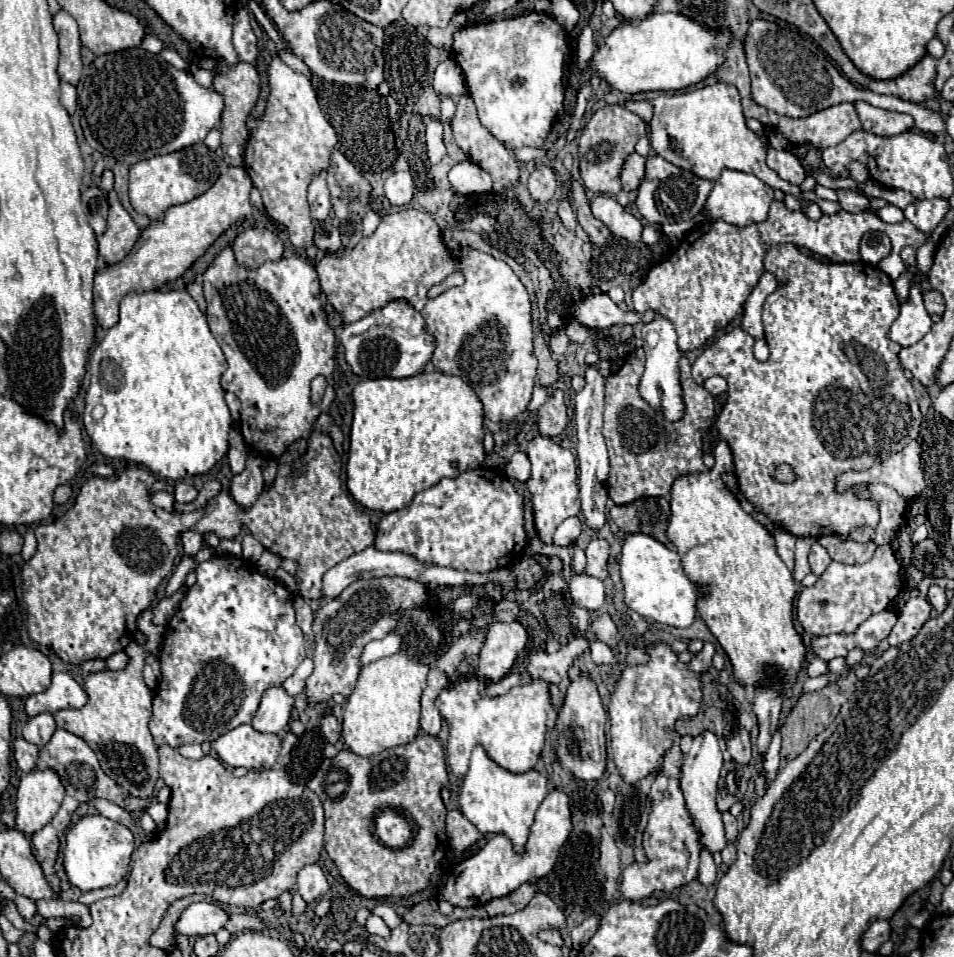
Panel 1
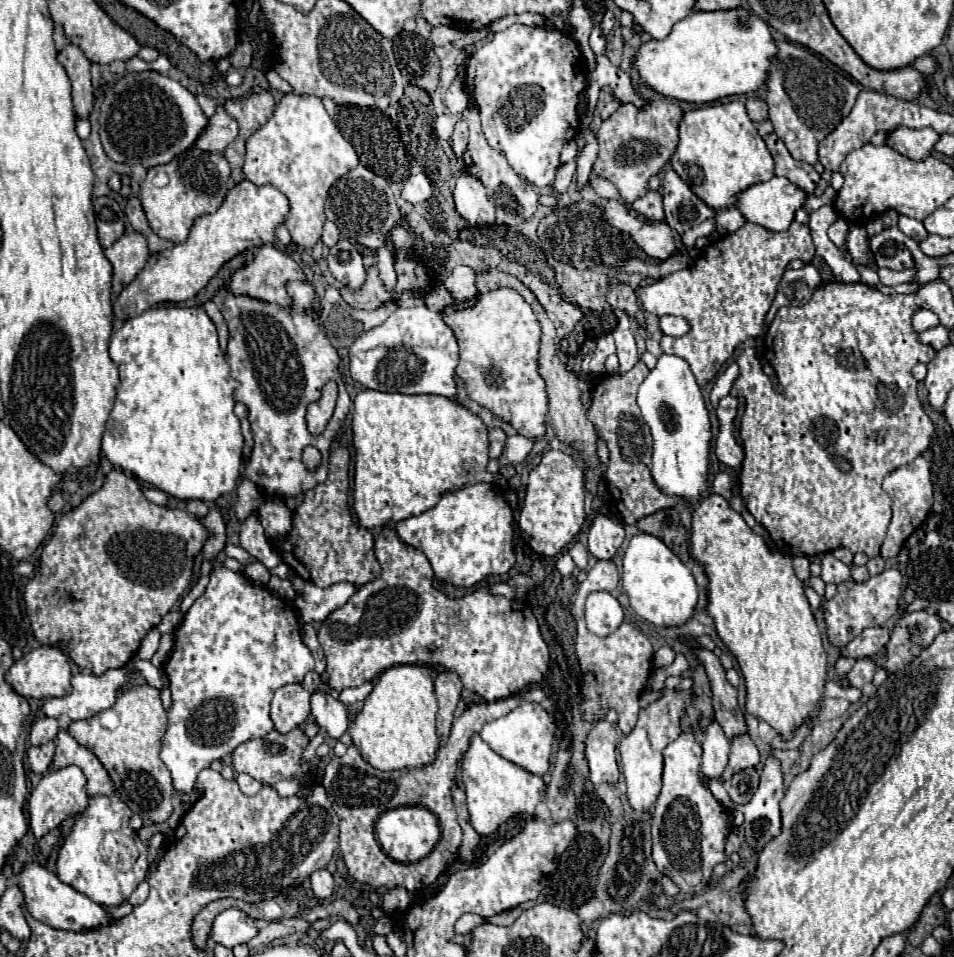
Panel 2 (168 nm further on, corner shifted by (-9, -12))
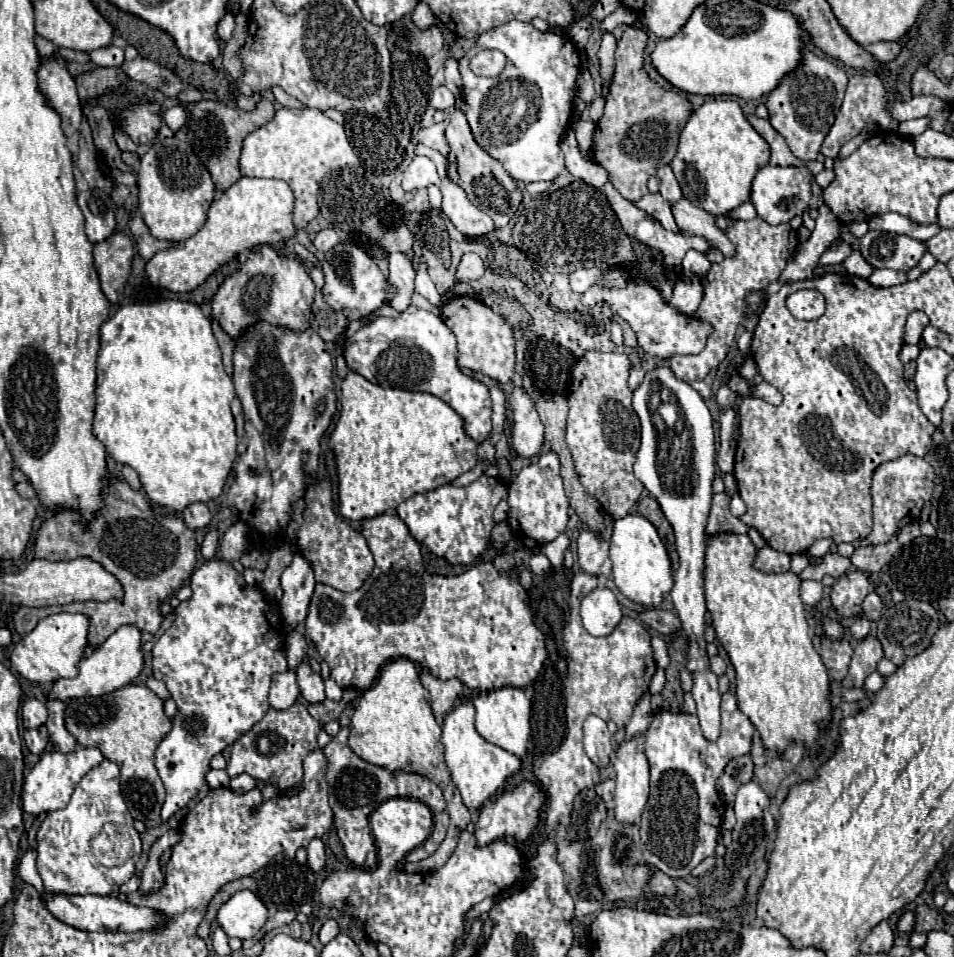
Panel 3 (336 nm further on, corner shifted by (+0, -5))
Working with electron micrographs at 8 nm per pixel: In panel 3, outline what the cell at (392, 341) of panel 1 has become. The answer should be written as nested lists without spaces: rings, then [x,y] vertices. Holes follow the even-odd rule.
[[[410,305],[398,319],[378,317],[370,321],[346,341],[344,357],[352,371],[360,373],[380,387],[436,395],[464,419],[464,433],[470,439],[482,443],[488,437],[492,429],[492,403],[488,387],[482,381],[476,381],[460,371],[456,363],[456,337],[444,325],[444,321],[430,311]]]

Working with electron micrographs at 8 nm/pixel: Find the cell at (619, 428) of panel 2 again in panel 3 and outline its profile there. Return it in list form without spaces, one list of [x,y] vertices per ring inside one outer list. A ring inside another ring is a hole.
[[[584,351],[572,371],[568,395],[568,433],[566,443],[572,453],[574,469],[586,493],[614,519],[624,517],[642,495],[642,483],[634,477],[632,465],[640,447],[640,419],[632,409],[628,389],[630,359],[622,353]]]

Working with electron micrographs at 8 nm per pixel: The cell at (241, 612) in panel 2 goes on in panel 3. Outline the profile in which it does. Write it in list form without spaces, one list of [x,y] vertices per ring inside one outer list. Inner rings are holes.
[[[212,559],[198,567],[190,577],[194,595],[176,609],[176,621],[154,645],[154,677],[164,681],[178,705],[172,731],[156,749],[156,769],[166,787],[162,821],[166,823],[176,811],[184,809],[206,783],[210,759],[232,745],[242,733],[250,731],[268,711],[268,689],[272,673],[288,669],[286,649],[282,647],[282,623],[274,607],[264,599],[260,589],[248,585],[244,577],[226,561]]]

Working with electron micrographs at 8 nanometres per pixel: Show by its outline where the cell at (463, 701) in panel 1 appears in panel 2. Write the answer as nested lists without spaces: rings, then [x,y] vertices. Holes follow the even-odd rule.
[[[519,704],[515,710],[511,710],[507,716],[497,718],[493,722],[487,722],[479,736],[491,744],[491,748],[503,756],[505,760],[511,760],[513,764],[519,764],[523,770],[543,776],[549,770],[549,758],[551,758],[551,744],[553,744],[553,718],[539,706],[539,704]]]

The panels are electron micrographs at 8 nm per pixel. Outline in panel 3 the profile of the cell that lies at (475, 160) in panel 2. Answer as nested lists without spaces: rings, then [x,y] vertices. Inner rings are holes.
[[[454,109],[450,113],[450,121],[446,125],[446,139],[450,143],[450,155],[448,155],[448,177],[450,177],[450,181],[454,181],[458,187],[462,187],[466,191],[472,205],[476,205],[478,209],[482,209],[486,215],[492,217],[496,229],[508,225],[508,221],[514,217],[514,213],[516,213],[516,209],[522,201],[522,193],[518,191],[516,181],[502,167],[502,163],[492,159],[474,141],[470,127],[468,127],[468,121],[466,121],[466,115],[458,109]]]

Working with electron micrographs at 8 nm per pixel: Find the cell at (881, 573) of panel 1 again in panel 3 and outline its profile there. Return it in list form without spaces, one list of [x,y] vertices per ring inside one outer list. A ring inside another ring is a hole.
[[[848,571],[832,585],[832,605],[842,617],[852,617],[862,613],[862,599],[874,591],[874,583],[870,575],[862,571]]]

